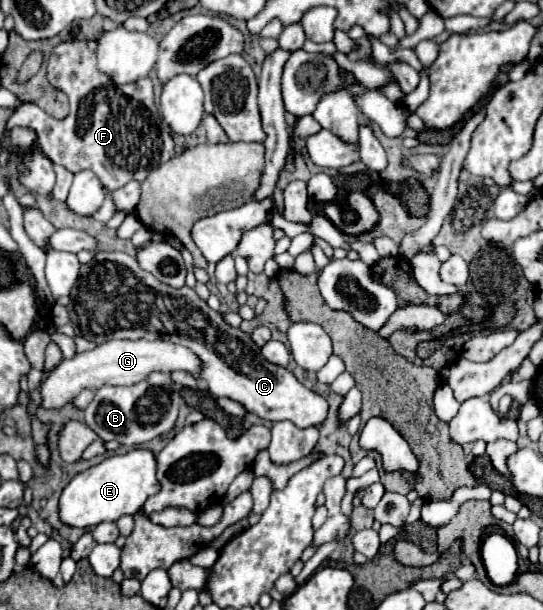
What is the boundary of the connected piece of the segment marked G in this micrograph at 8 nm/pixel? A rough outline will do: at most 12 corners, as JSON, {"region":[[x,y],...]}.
{"region":[[108,340],[52,372],[46,408],[86,388],[186,370],[194,352],[166,340]]}

